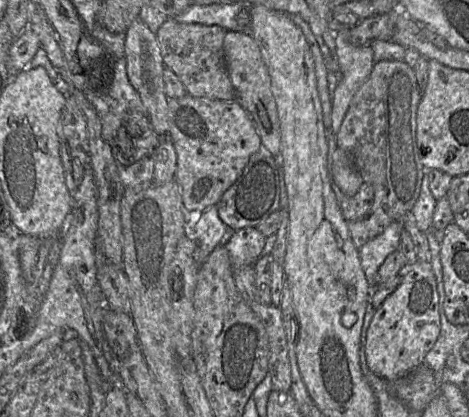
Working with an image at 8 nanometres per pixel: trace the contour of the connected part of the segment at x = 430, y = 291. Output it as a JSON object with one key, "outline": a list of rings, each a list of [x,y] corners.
{"outline":[[[418,261],[398,273],[401,283],[378,307],[369,324],[365,358],[369,370],[387,382],[394,381],[423,363],[441,330],[439,296],[431,263]]]}

